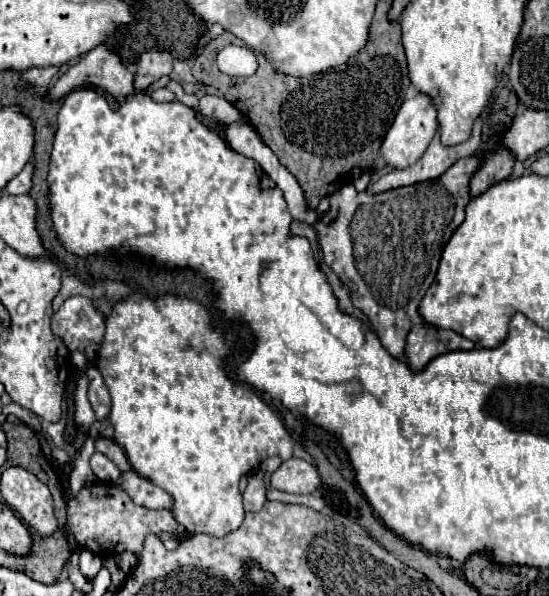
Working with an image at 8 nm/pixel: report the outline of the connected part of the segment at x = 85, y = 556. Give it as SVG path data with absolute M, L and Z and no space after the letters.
M84 549L84 551L80 553L80 571L82 571L82 575L86 575L88 579L92 579L100 569L102 569L100 557Z

